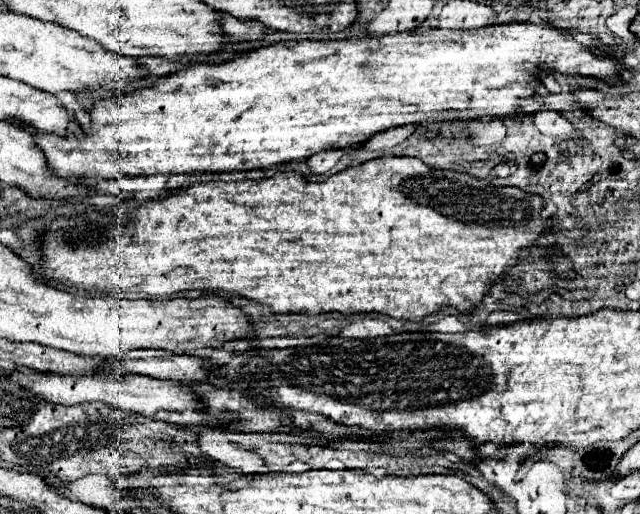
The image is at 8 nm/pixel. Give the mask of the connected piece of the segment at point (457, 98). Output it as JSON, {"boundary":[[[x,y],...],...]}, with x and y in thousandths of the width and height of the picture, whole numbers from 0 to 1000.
{"boundary":[[[802,43],[802,47],[773,47],[755,51],[742,58],[689,58],[689,54],[664,54],[661,62],[617,62],[617,66],[595,66],[595,70],[567,70],[567,74],[545,74],[545,78],[448,78],[433,82],[423,89],[408,89],[383,101],[370,101],[361,117],[345,125],[295,125],[277,140],[245,152],[236,167],[202,179],[186,191],[161,191],[152,195],[136,222],[142,226],[139,249],[127,249],[123,265],[86,265],[67,261],[64,253],[48,253],[55,280],[70,304],[70,315],[86,342],[95,346],[139,346],[139,350],[167,350],[186,342],[233,342],[233,339],[283,339],[283,335],[380,335],[398,327],[423,327],[430,319],[455,315],[455,311],[480,311],[489,300],[514,288],[539,288],[558,284],[577,272],[586,257],[598,257],[605,249],[633,245],[633,241],[667,241],[677,237],[677,222],[686,214],[727,214],[733,230],[773,230],[792,222],[814,222],[808,191],[830,191],[833,152],[827,144],[839,144],[842,128],[852,128],[864,140],[880,144],[908,144],[908,148],[930,148],[948,160],[964,160],[970,136],[961,121],[939,117],[923,93],[933,86],[905,86],[895,78],[889,62],[877,62],[864,51],[836,51],[827,43]]]}

